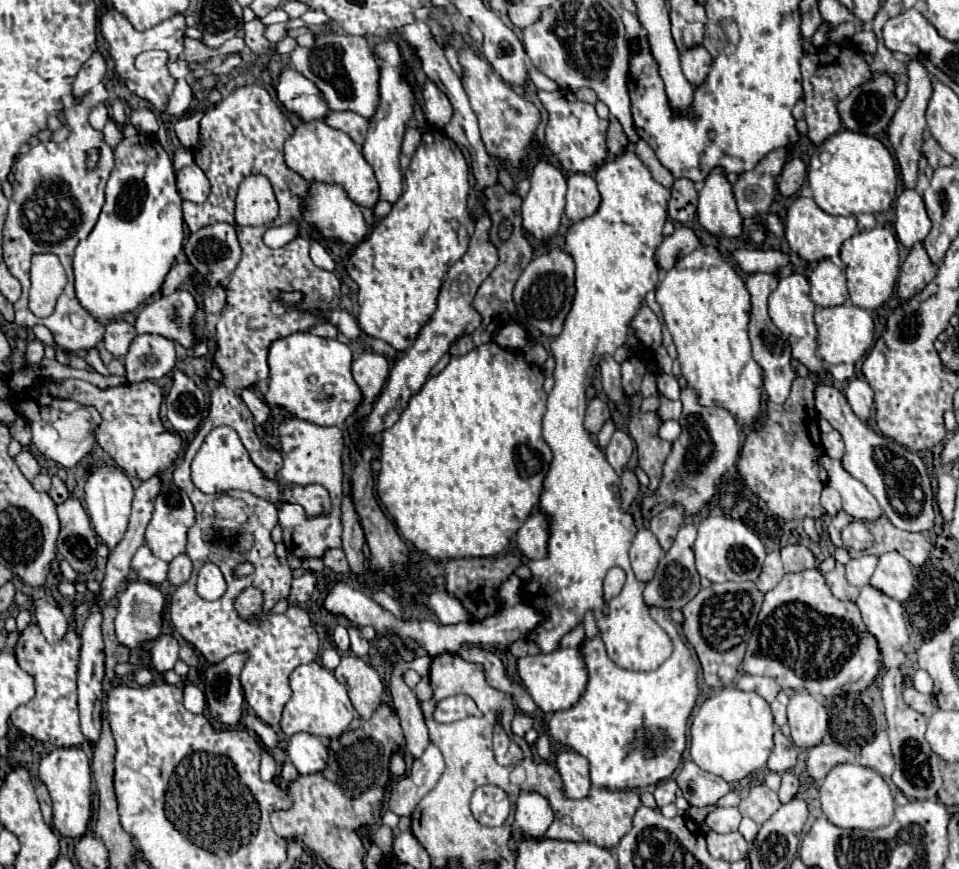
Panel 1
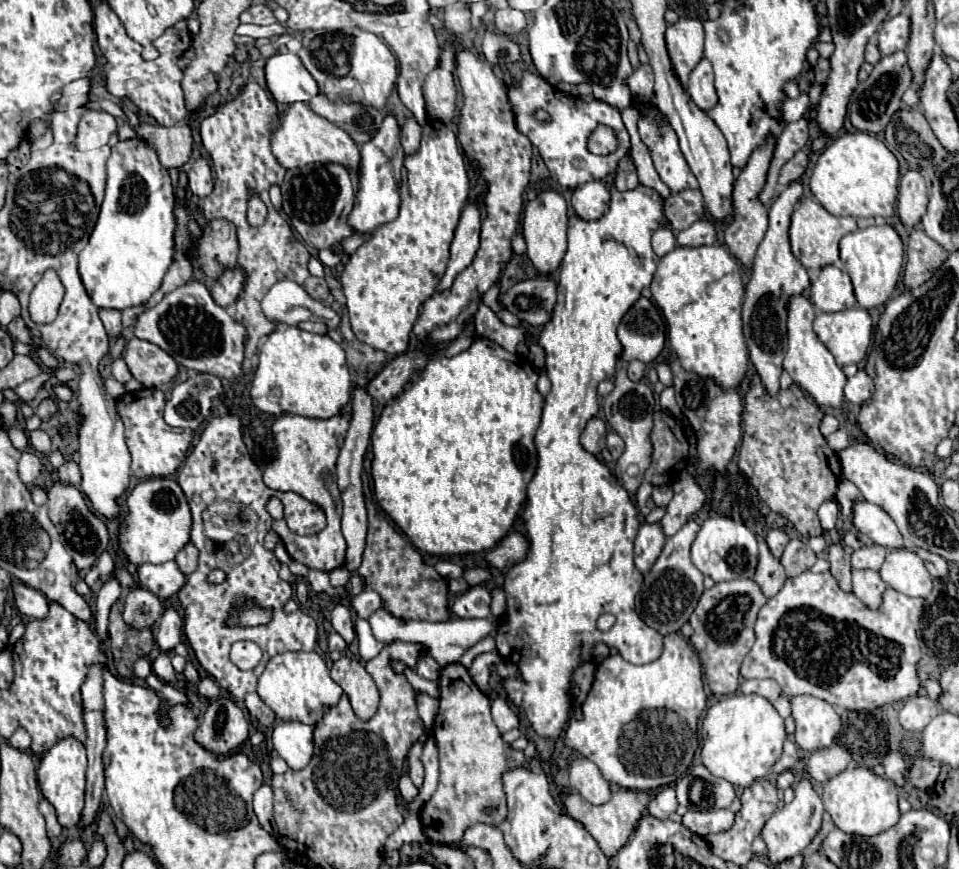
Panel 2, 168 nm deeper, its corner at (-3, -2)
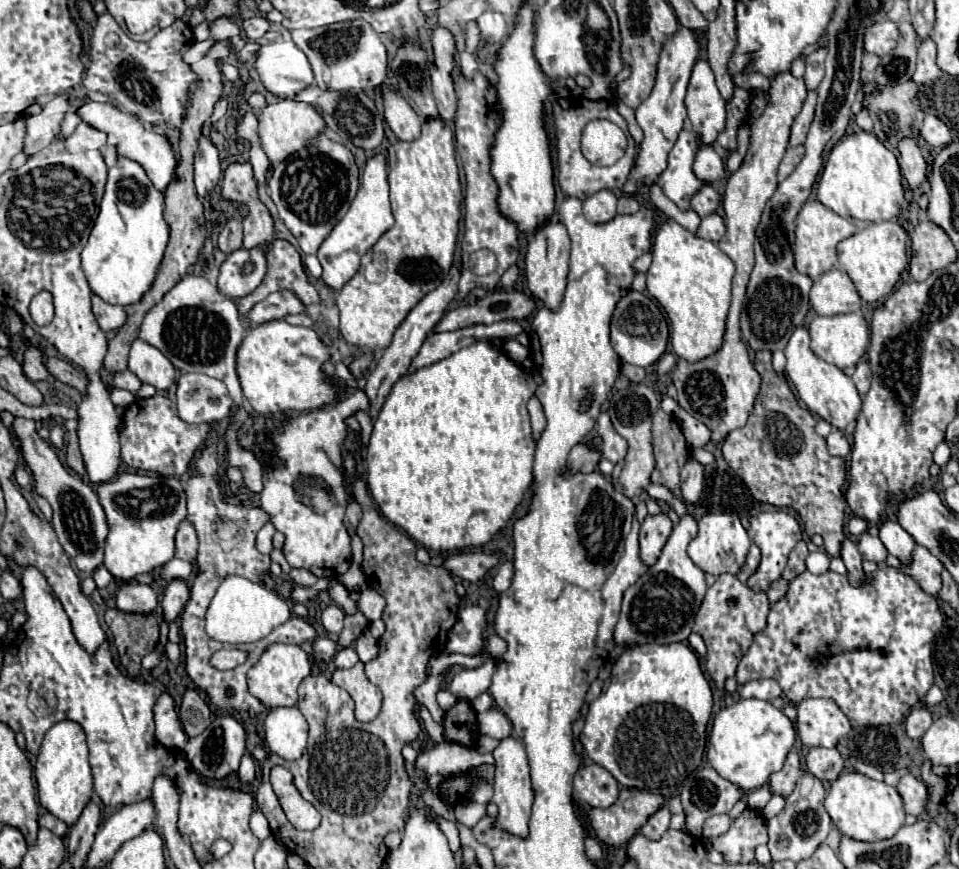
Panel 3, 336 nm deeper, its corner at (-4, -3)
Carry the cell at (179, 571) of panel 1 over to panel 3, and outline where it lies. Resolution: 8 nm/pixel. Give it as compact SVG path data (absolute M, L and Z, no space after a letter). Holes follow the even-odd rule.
M185 518L175 534L175 558L195 562L197 558L197 534L193 524Z

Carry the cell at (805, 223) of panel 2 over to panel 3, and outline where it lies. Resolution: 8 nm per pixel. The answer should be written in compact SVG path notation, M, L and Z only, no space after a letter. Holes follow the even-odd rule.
M807 202L799 216L797 216L797 240L795 240L795 266L801 274L807 274L811 276L813 280L819 278L821 274L829 272L835 262L837 262L837 250L835 246L843 240L843 238L849 238L851 234L855 234L855 226L841 218L839 214L835 214L833 210L829 210L827 206L823 206L821 202Z

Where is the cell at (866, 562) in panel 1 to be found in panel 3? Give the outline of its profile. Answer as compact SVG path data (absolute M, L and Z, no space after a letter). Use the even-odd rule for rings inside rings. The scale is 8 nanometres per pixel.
M863 532L859 536L859 544L857 546L859 546L859 552L861 552L863 560L871 560L871 562L881 564L887 558L887 550L885 550L883 542L879 538L873 538L867 532Z

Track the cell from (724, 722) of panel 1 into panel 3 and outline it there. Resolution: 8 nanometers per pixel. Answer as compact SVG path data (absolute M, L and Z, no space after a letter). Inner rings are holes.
M739 700L715 714L707 746L707 760L725 780L749 792L763 786L773 772L781 770L785 756L789 754L793 744L793 722L781 710L777 710L767 700Z

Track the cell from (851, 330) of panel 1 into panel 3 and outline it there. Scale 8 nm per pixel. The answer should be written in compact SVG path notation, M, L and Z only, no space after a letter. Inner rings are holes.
M859 312L837 314L837 316L815 316L807 326L807 330L811 336L813 354L817 354L821 360L829 364L835 364L841 370L847 366L855 366L859 358L865 354L869 344L869 328L865 324L865 318Z

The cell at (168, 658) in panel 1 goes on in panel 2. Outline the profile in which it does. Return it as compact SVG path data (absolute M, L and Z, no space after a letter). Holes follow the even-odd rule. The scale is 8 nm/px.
M174 609L164 611L156 633L156 643L160 647L160 653L168 655L168 651L172 651L180 643L180 631L182 631L182 617L178 615L178 611Z

